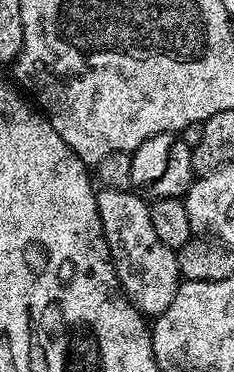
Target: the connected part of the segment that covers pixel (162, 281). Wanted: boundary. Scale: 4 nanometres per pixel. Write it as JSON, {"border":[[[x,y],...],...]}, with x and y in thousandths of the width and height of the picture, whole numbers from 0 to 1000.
{"border":[[[415,511],[415,556],[440,602],[449,642],[466,659],[466,691],[500,726],[538,801],[624,849],[692,844],[748,806],[748,785],[778,755],[756,707],[756,675],[714,667],[679,645],[645,602],[641,546],[598,519],[547,511]]]}

